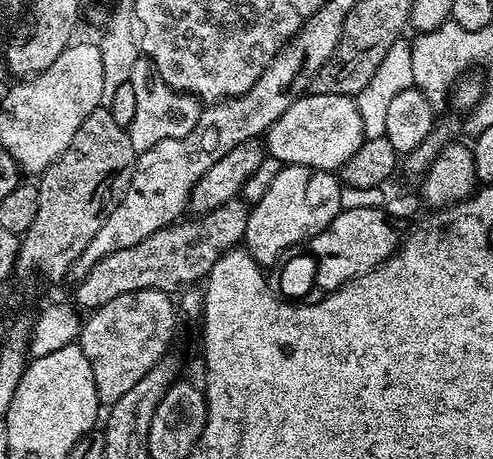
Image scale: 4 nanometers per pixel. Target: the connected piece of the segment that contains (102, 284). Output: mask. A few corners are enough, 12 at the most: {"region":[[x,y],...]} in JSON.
{"region":[[235,199],[112,251],[77,282],[93,311],[137,289],[205,282],[243,244]]}

